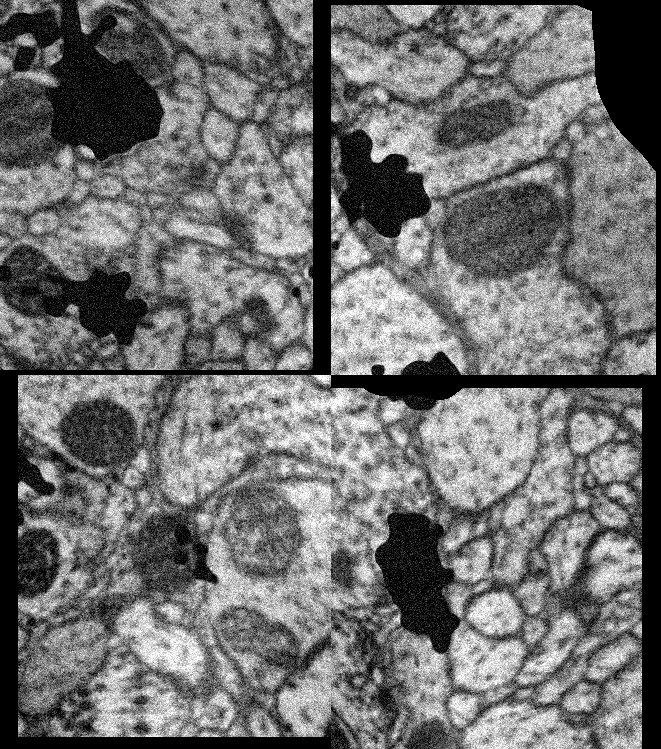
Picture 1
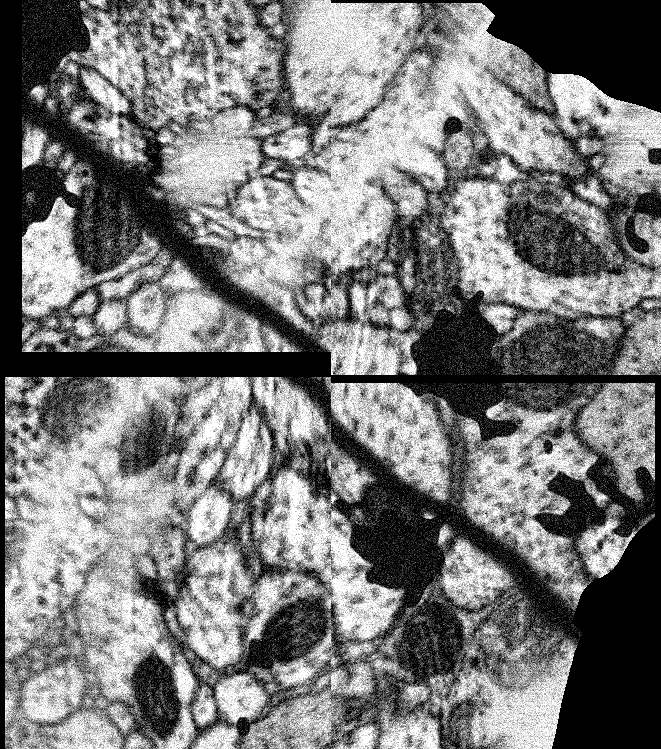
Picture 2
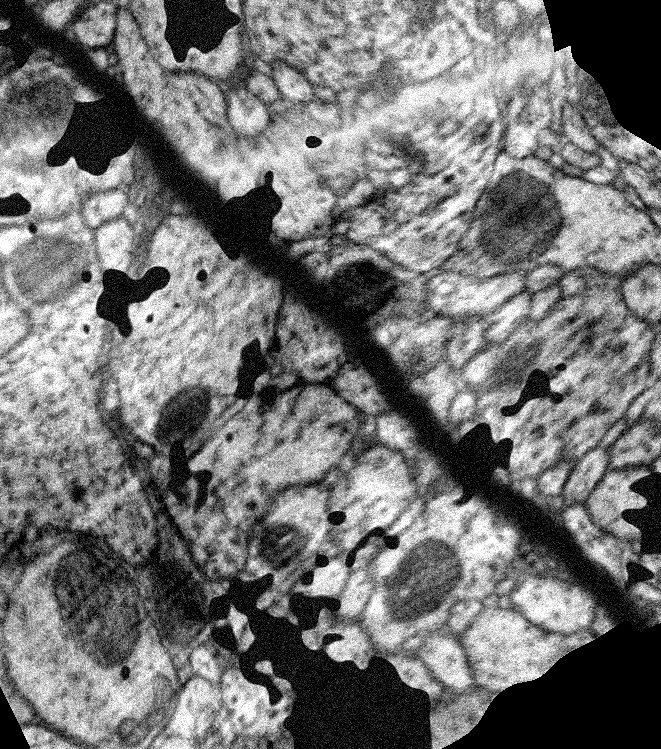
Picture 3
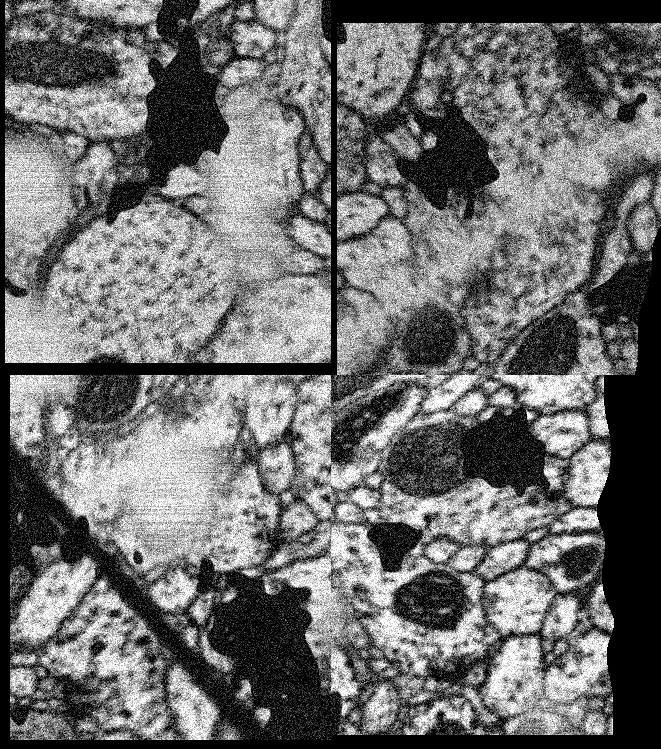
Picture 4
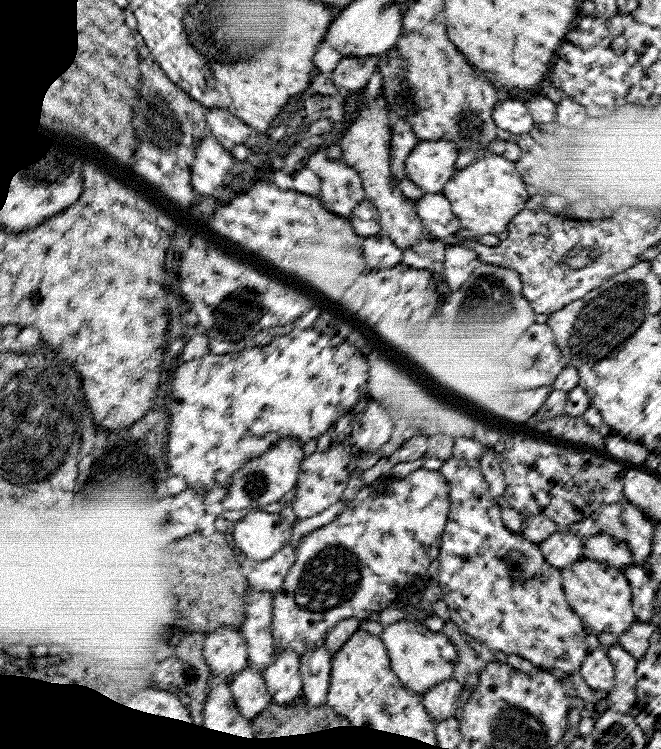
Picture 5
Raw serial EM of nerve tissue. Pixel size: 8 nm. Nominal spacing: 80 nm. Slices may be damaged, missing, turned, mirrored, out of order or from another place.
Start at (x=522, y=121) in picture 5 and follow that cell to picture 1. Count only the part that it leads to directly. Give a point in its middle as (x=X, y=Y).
(x=470, y=565)

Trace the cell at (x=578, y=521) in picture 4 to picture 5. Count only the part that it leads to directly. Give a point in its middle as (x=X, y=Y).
(x=626, y=523)

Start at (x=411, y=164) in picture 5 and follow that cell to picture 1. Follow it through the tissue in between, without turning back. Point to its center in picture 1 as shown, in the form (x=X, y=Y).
(x=495, y=613)

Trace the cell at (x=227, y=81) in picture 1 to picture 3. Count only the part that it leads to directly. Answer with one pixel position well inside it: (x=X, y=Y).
(x=356, y=382)

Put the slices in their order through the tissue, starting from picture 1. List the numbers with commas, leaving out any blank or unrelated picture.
1, 4, 2, 3, 5

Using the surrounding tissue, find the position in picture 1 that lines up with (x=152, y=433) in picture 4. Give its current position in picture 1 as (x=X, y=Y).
(x=52, y=474)

